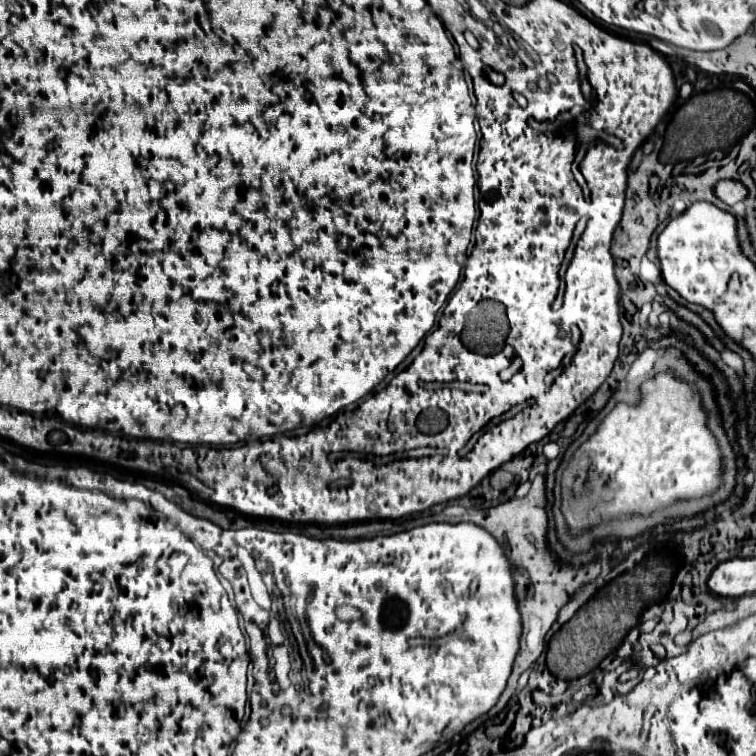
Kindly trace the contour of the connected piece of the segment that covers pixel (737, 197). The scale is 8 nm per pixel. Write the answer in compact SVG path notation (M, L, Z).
M721 180L721 182L717 182L713 192L727 206L743 202L747 198L747 188L743 184L739 184L739 182L735 182L735 180Z

